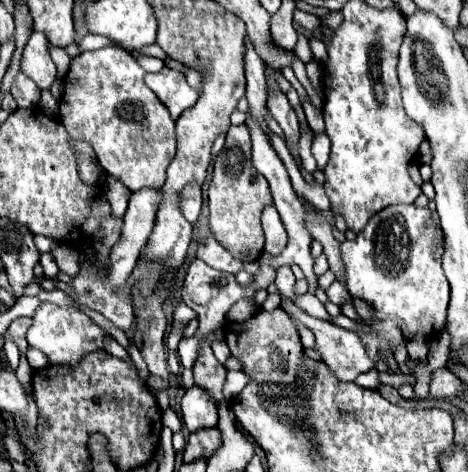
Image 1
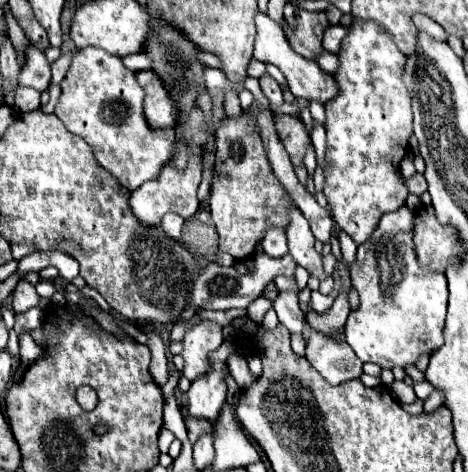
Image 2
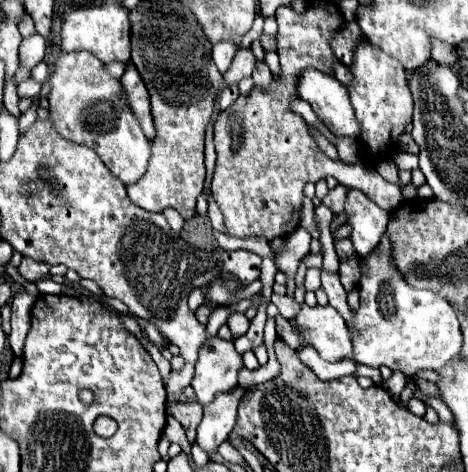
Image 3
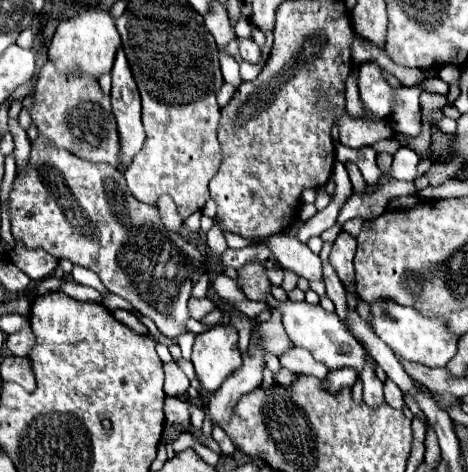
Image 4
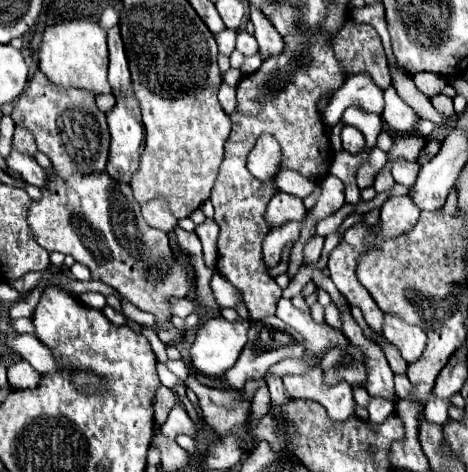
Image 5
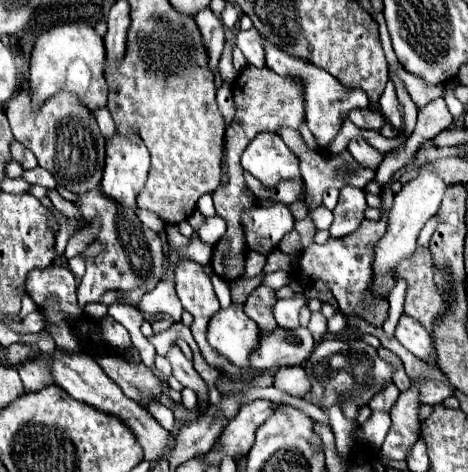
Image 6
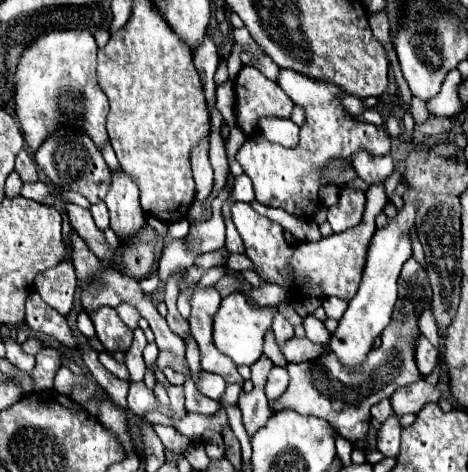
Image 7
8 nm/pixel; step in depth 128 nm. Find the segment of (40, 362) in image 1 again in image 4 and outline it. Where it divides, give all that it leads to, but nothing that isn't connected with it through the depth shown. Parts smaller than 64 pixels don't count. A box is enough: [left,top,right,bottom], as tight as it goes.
[6,326,36,358]

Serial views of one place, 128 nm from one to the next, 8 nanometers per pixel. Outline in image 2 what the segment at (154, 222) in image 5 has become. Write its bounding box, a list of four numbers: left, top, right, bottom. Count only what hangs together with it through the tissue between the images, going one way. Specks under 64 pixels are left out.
[162,214,184,240]

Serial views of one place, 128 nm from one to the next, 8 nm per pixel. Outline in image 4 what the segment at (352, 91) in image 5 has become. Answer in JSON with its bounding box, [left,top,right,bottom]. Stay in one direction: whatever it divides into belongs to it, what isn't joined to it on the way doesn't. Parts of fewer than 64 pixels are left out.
[358,62,392,120]

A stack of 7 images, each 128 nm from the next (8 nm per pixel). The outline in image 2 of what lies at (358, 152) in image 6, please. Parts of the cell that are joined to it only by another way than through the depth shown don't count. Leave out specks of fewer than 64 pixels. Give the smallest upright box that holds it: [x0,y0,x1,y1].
[254,12,338,104]

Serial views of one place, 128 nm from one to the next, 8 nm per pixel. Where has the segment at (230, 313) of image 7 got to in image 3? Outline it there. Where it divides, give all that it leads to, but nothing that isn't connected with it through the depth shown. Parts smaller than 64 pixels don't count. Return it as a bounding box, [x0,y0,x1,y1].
[192,336,242,406]

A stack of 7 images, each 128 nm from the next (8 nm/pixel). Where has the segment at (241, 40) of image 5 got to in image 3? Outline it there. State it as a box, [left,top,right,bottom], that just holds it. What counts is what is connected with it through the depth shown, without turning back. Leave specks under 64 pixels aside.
[252,60,272,88]

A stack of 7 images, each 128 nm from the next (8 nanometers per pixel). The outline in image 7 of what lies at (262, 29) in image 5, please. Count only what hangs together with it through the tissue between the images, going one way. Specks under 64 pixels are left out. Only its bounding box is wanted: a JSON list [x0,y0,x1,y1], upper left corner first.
[238,70,390,218]

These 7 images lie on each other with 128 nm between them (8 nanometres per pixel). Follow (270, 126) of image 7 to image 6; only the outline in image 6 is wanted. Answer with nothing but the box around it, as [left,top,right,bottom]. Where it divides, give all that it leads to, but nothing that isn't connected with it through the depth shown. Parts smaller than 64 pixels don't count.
[276,128,374,208]

